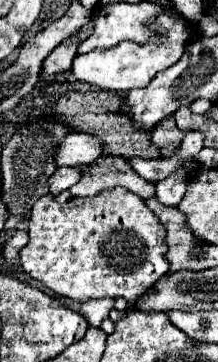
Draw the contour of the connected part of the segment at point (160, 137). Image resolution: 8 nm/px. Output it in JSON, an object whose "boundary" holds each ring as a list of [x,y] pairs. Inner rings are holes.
{"boundary":[[[172,117],[164,119],[154,131],[152,131],[152,143],[162,151],[162,157],[174,157],[180,149],[180,143],[184,139],[184,131],[180,131]]]}

